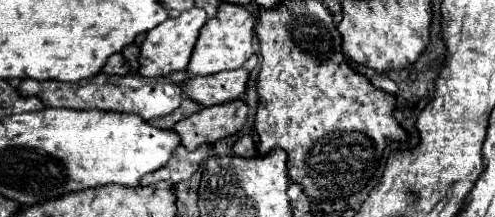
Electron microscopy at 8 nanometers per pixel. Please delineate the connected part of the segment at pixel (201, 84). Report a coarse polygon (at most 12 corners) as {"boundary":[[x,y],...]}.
{"boundary":[[234,69],[182,83],[208,107],[240,99],[248,73]]}

